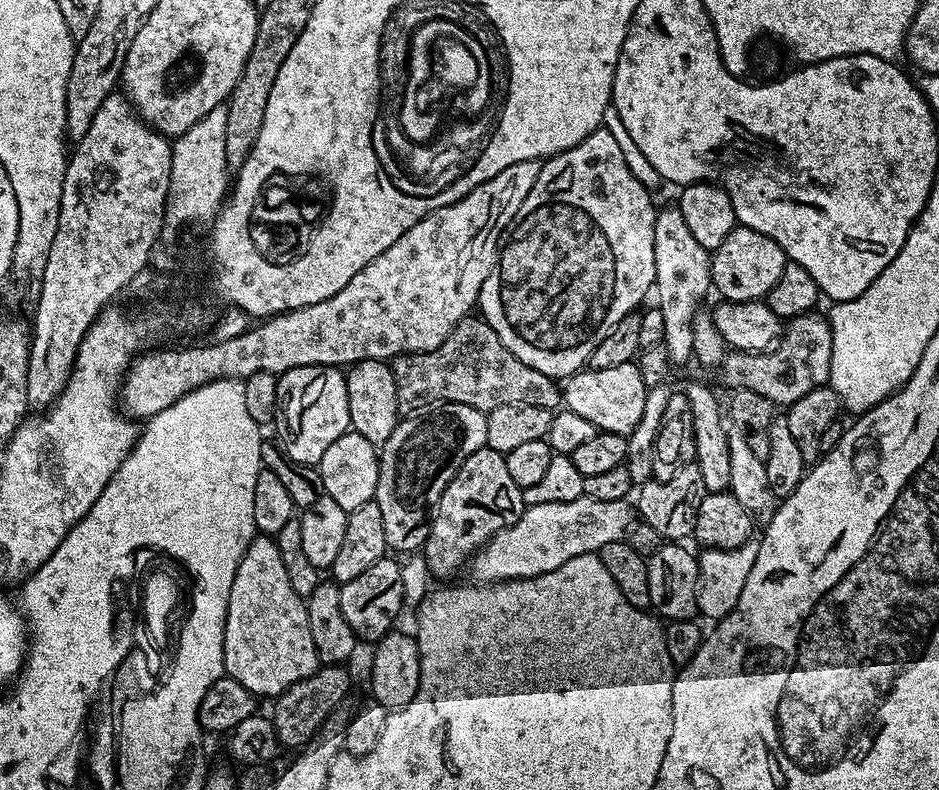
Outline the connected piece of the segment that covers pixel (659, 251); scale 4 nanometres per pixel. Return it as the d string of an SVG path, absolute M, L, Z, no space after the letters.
M661 207L656 213L654 266L656 267L655 303L662 310L662 323L666 326L662 343L673 365L679 366L693 357L694 322L701 311L700 303L703 302L704 295L712 288L710 253L699 245L694 239L694 234L690 234L690 226L686 226L686 218L682 218L679 207Z

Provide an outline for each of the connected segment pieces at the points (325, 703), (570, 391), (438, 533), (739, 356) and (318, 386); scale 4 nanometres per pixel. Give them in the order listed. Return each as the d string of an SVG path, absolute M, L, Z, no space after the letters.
M330 664L317 667L314 674L302 678L290 686L281 696L275 697L276 709L270 712L272 724L276 727L276 738L292 750L299 750L309 744L316 731L324 725L326 718L335 708L345 703L344 695L348 692L347 667Z
M639 363L609 366L607 370L585 367L563 381L562 404L581 418L594 422L599 431L627 436L642 418L648 390L649 385L642 382Z
M479 448L454 474L430 516L428 537L422 549L424 564L436 576L452 576L467 565L473 554L491 536L518 522L525 510L524 489L519 488L506 470L505 453Z
M817 314L793 316L787 321L782 335L767 352L729 351L722 361L724 380L729 389L745 388L762 394L771 404L787 406L810 394L810 390L822 388L830 378L830 354L832 353L832 326Z
M331 364L298 366L279 373L277 382L278 423L280 422L280 447L294 458L294 462L319 465L322 454L330 447L330 442L338 442L344 432L350 428L350 406L346 398L345 373Z

